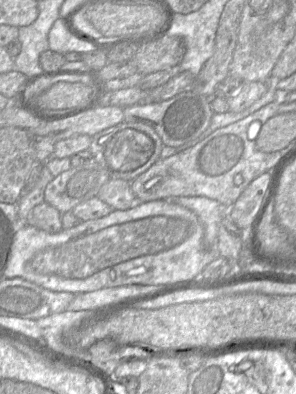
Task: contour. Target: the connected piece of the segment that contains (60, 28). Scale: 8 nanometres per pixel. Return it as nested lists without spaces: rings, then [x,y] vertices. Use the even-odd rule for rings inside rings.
[[[58,18],[48,33],[49,49],[61,54],[68,52],[88,53],[96,49],[101,50],[97,45],[81,38],[73,29],[71,19]]]

